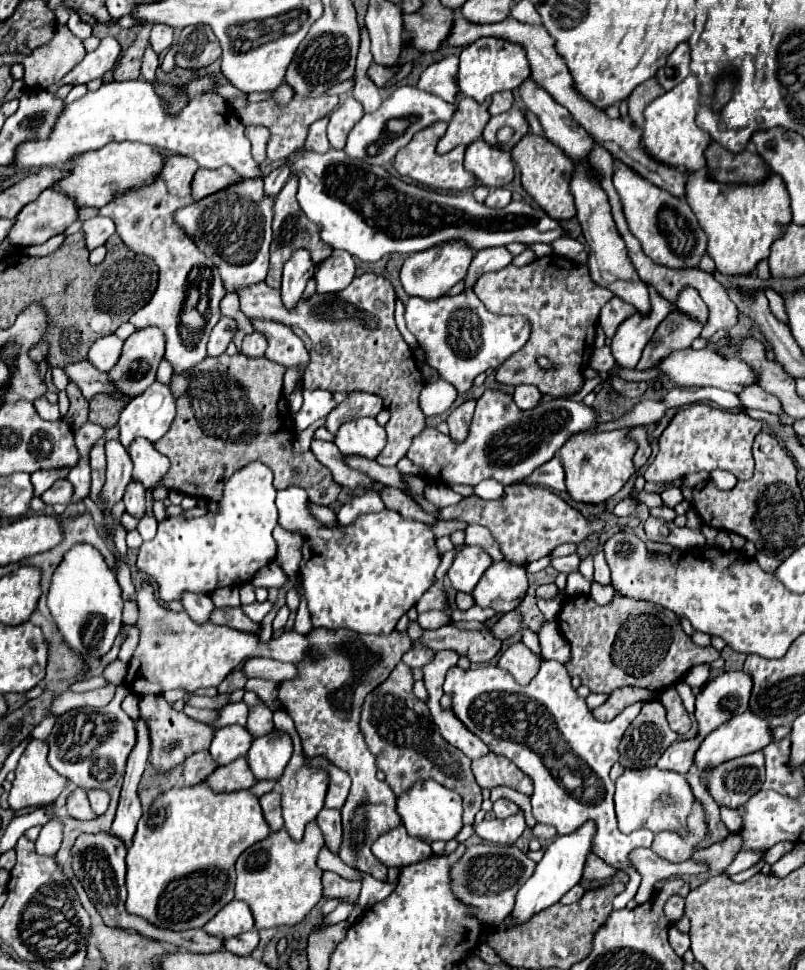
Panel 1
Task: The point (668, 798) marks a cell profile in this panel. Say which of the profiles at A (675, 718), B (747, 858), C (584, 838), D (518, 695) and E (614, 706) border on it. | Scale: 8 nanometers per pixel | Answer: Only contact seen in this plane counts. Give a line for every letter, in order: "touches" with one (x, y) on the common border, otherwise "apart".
A: apart
B: apart
C: apart
D: touches (616, 817)
E: apart

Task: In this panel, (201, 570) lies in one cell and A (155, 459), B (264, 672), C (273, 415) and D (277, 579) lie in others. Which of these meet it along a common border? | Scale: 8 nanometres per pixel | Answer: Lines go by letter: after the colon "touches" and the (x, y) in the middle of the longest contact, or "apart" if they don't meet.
A: apart
B: apart
C: touches (243, 466)
D: touches (261, 568)

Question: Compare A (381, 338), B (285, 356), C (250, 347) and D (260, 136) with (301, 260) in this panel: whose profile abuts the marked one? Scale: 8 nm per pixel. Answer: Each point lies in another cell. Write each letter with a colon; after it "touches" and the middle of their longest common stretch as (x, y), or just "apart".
A: touches (285, 304)
B: apart
C: apart
D: apart

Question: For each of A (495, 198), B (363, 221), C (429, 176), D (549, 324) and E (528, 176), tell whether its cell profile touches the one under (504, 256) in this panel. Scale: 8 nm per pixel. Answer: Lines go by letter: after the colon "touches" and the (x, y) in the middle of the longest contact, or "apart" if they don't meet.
A: apart
B: touches (490, 246)
C: apart
D: touches (490, 271)
E: apart

